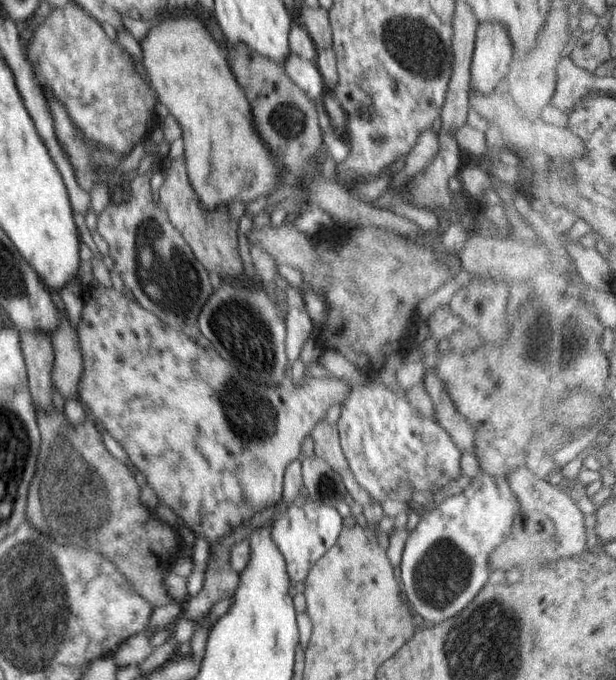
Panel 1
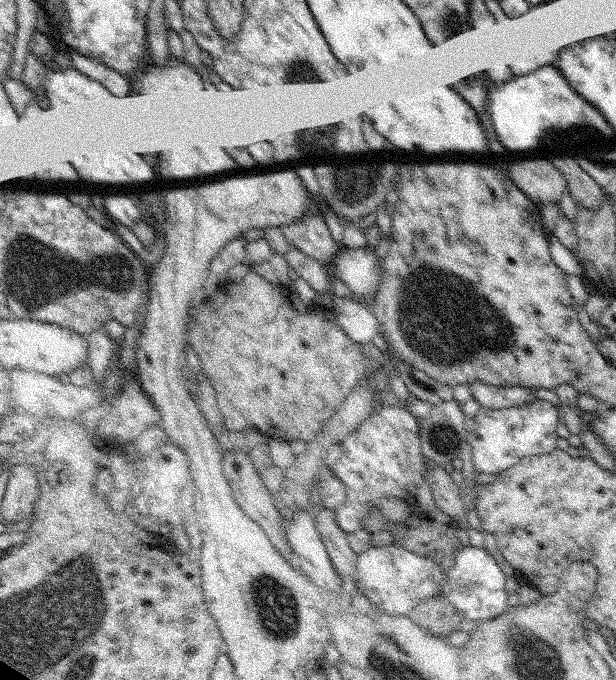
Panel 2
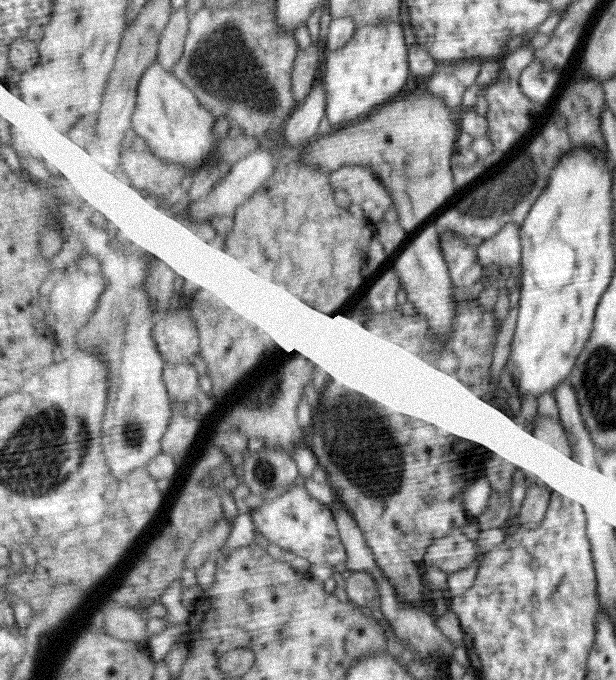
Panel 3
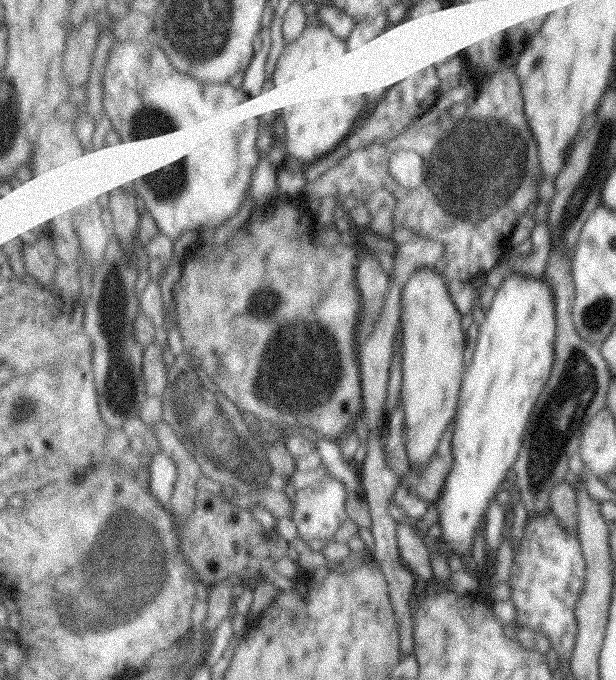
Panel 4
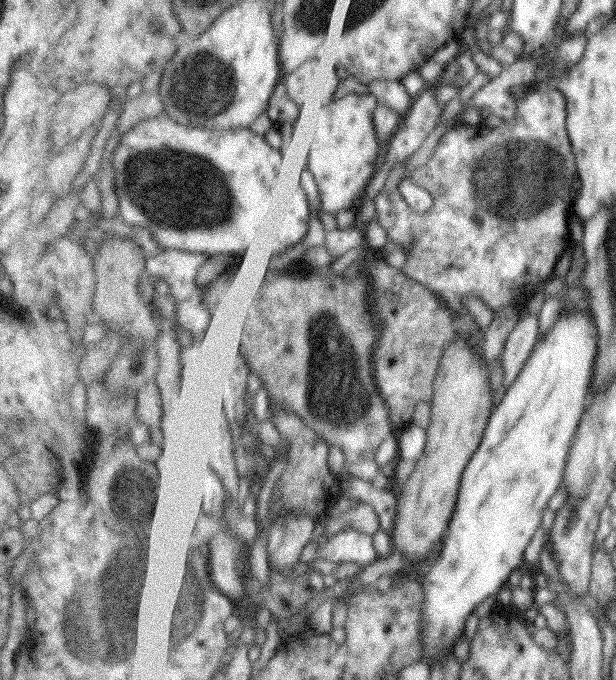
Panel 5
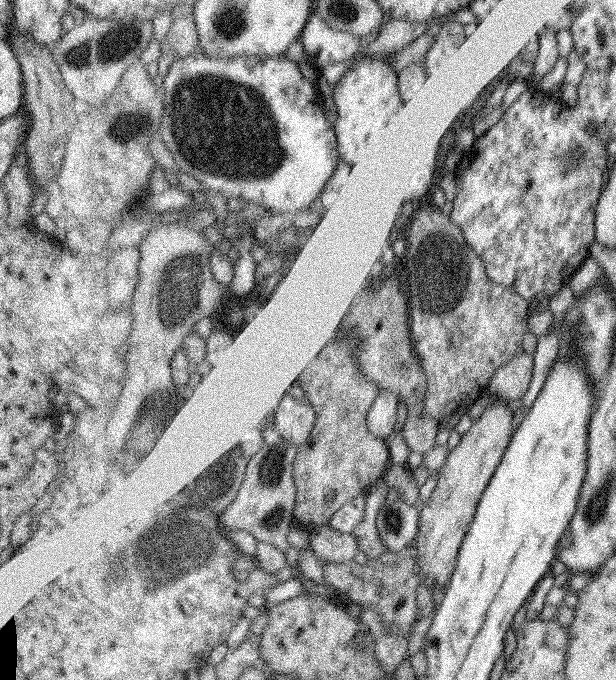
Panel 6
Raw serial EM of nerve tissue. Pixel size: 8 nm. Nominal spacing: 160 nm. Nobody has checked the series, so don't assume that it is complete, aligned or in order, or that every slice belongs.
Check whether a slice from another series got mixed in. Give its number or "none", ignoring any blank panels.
none

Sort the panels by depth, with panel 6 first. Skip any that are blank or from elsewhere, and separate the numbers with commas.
6, 5, 4, 3, 2, 1

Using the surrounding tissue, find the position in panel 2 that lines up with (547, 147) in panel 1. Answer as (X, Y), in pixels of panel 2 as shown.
(53, 440)

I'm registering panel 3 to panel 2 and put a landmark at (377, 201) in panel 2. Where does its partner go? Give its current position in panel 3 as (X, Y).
(434, 280)

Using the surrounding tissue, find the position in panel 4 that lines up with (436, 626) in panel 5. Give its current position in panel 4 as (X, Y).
(403, 624)

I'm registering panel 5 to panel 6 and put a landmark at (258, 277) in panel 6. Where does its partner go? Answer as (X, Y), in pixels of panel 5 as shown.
(256, 350)

